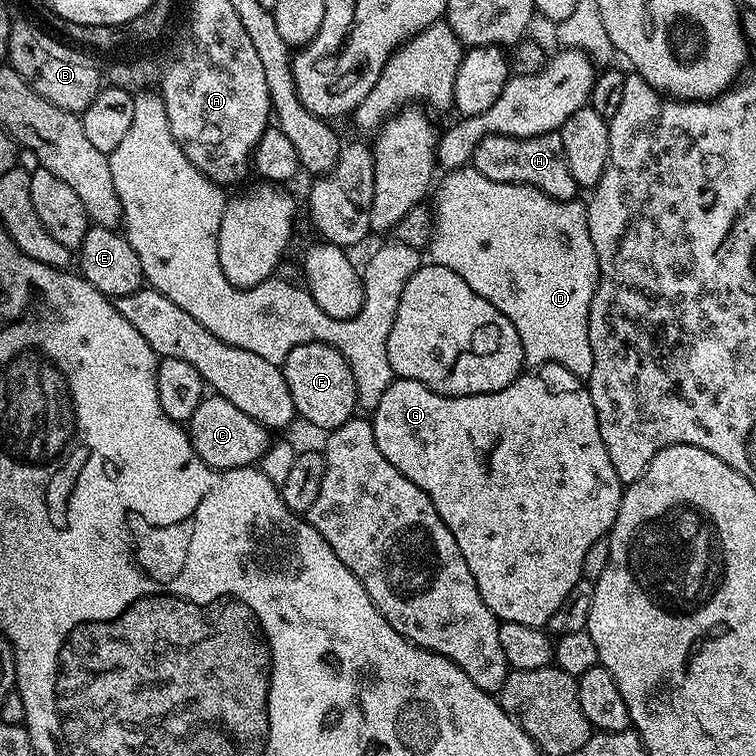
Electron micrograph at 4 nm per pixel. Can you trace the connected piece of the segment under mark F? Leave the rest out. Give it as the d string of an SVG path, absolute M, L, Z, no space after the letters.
M315 340L299 344L286 354L283 365L286 386L290 386L290 398L294 398L297 417L309 420L316 428L331 430L353 419L358 408L356 379L348 360L334 346Z

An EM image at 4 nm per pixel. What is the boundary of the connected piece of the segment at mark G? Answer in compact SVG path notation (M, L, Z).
M541 364L529 372L532 372L529 376L517 376L510 386L502 390L477 396L443 396L417 380L396 378L386 394L378 398L378 406L371 409L370 419L374 442L378 442L382 458L386 458L386 462L390 462L398 474L406 474L414 486L428 495L430 502L434 502L434 510L438 510L442 522L446 522L450 534L454 534L454 542L458 542L458 550L462 550L462 558L466 558L466 566L470 566L470 574L474 574L482 602L486 602L488 609L501 622L522 622L522 626L544 628L550 614L558 610L562 598L566 598L566 594L570 594L570 590L574 590L574 586L584 576L586 550L590 550L594 542L605 539L611 532L612 523L618 518L618 506L624 497L624 488L618 474L614 474L614 462L610 462L610 454L606 454L606 446L598 430L598 414L594 410L592 393L588 391L585 381L561 364Z

